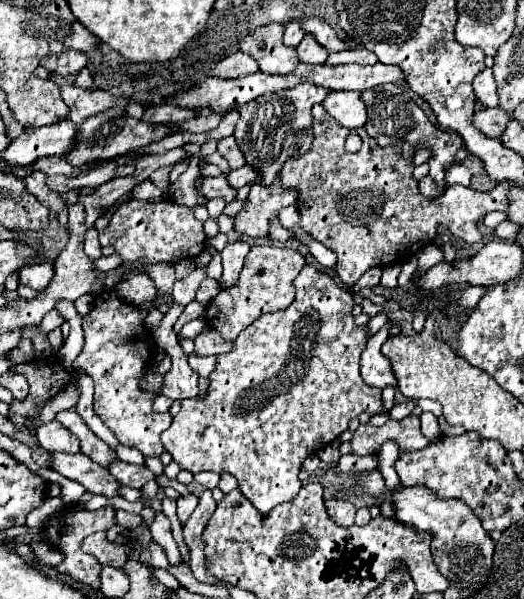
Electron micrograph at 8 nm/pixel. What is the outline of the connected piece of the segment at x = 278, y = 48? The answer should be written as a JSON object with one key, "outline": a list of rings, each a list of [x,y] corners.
{"outline":[[[270,23],[258,27],[254,33],[242,39],[240,51],[252,55],[262,73],[268,75],[292,73],[294,67],[298,65],[298,59],[296,53],[286,53],[282,35],[284,35],[282,23]]]}

